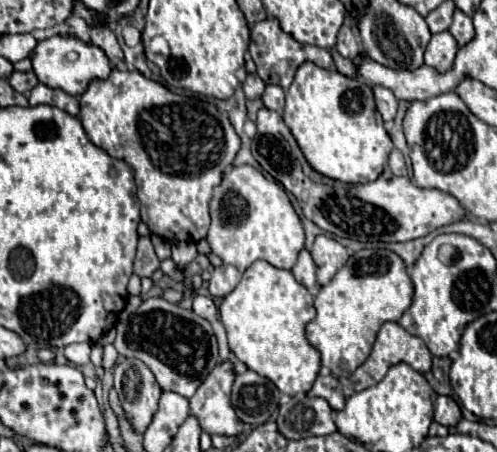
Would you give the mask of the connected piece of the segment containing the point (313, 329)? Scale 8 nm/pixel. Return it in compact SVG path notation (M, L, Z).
M362 249L348 259L348 263L332 277L328 285L320 287L320 293L314 299L316 319L306 325L306 339L320 353L322 365L328 367L336 379L346 379L368 359L382 323L400 321L402 313L412 303L412 293L414 289L410 277L406 275L406 265L396 253L388 249Z

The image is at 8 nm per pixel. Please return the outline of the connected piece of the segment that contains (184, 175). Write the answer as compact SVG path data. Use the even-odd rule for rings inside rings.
M112 69L106 81L90 83L88 91L80 95L82 127L88 139L104 149L110 157L126 161L136 179L142 221L148 225L152 235L160 235L170 243L180 241L202 241L210 227L210 195L212 189L222 183L226 167L232 165L240 151L240 137L236 135L226 113L218 111L216 105L196 97L176 95L164 85L144 77L140 71L118 71Z

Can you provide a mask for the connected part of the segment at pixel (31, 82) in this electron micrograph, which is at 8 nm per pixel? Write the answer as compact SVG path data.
M14 71L8 79L8 83L12 85L14 91L18 91L20 95L30 95L30 91L38 85L38 77L34 73L20 73L20 71Z

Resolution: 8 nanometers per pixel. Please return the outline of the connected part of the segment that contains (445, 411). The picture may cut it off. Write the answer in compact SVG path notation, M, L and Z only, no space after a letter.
M438 395L434 399L434 421L436 423L442 423L446 427L454 427L460 421L460 417L462 417L460 407L452 397Z

